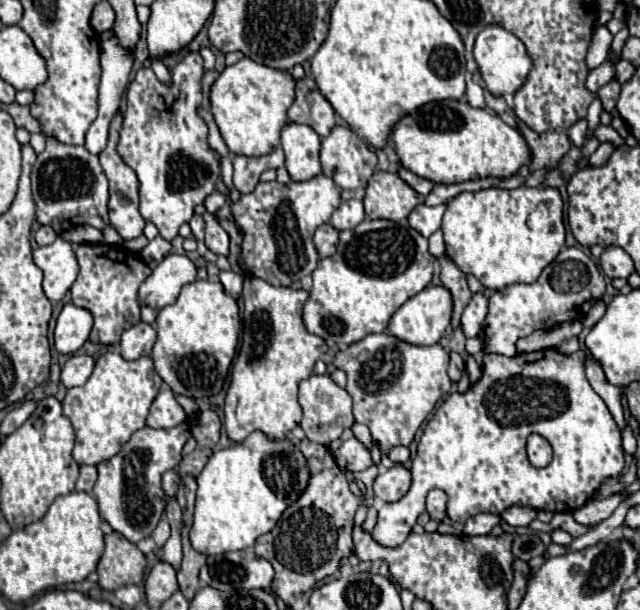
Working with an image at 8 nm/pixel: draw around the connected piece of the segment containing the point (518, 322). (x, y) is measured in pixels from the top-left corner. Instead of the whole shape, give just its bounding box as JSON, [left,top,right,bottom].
[484,248,606,356]

